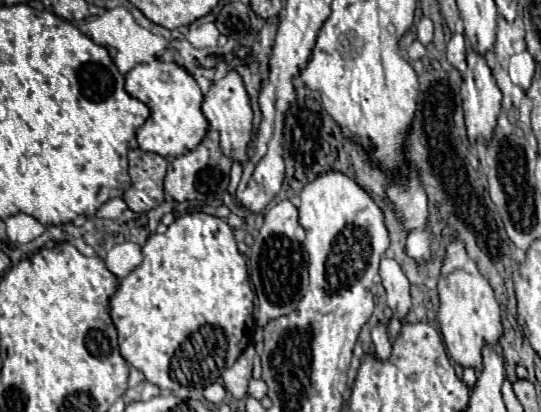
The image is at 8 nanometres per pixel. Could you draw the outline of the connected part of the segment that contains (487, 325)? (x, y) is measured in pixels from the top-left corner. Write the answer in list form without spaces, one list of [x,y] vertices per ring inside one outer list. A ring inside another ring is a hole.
[[[452,241],[446,253],[446,261],[442,265],[442,275],[438,281],[440,291],[440,331],[452,359],[462,367],[472,367],[474,371],[482,371],[482,347],[490,343],[498,347],[502,337],[502,319],[500,307],[494,299],[494,291],[490,283],[480,275],[476,263],[466,255],[466,249],[460,241]]]

